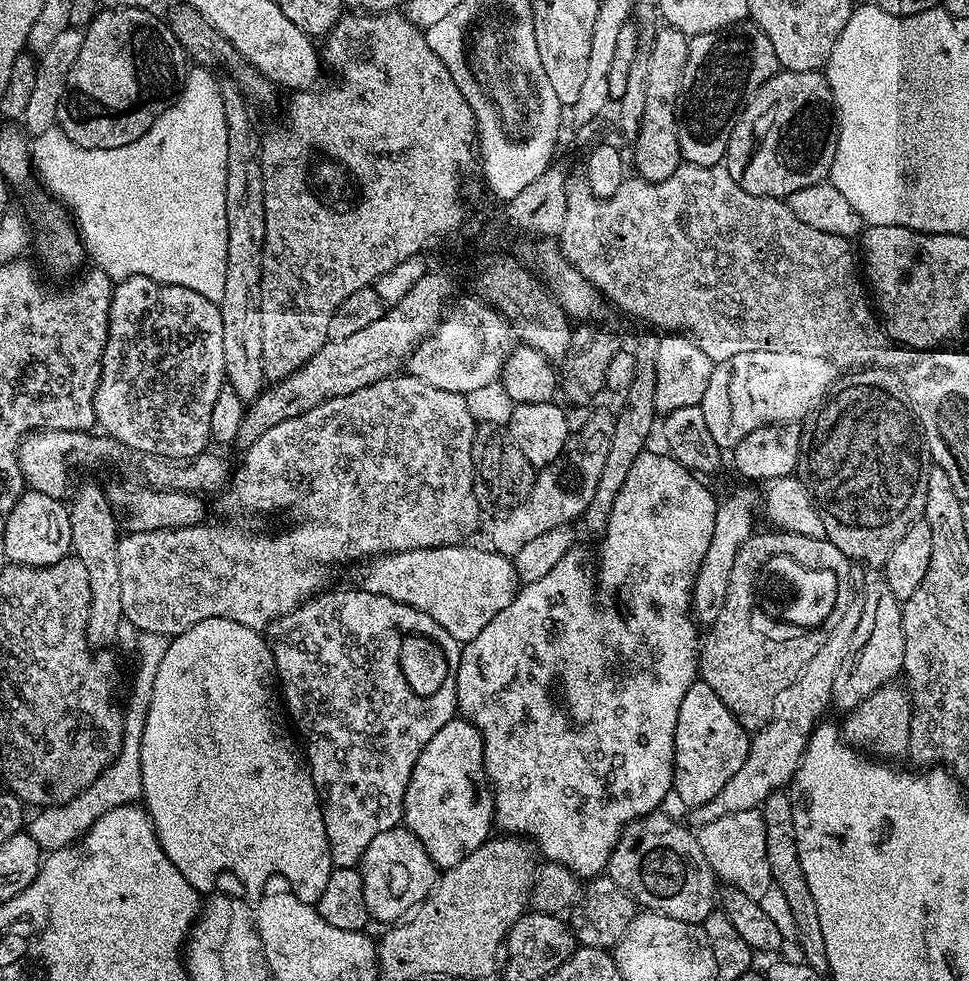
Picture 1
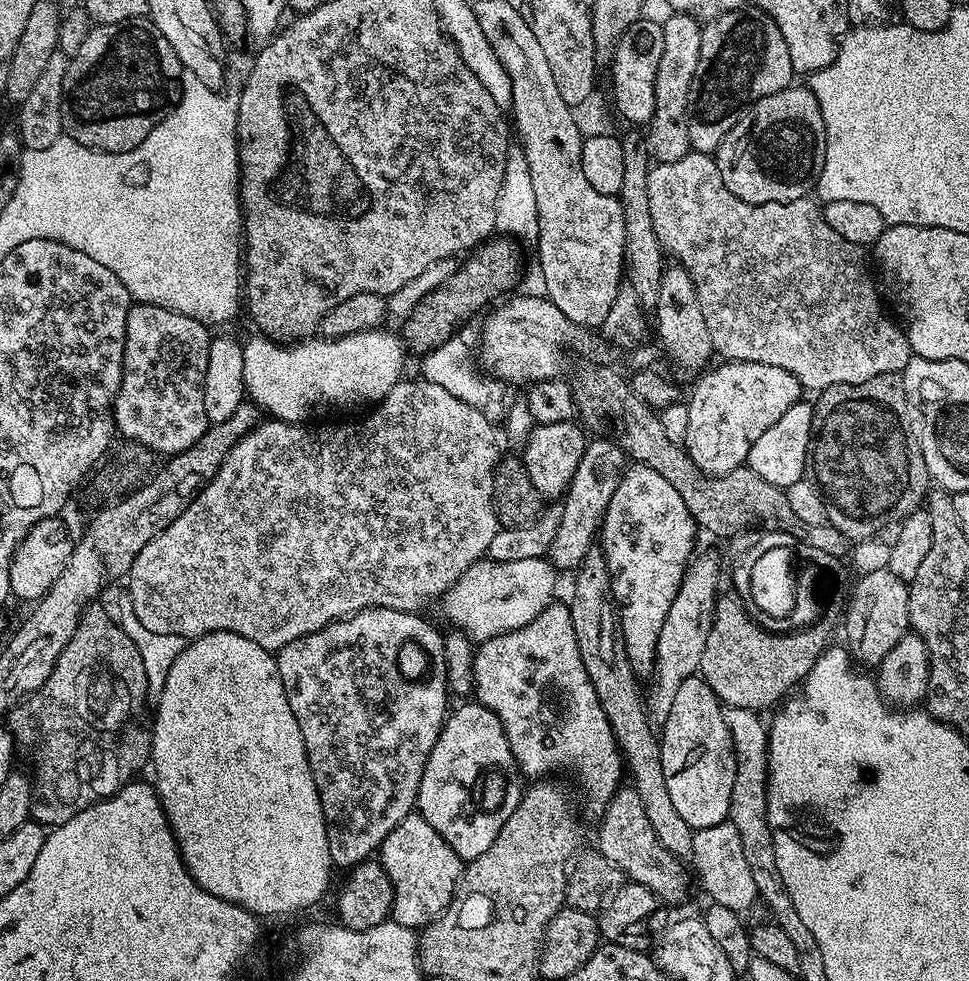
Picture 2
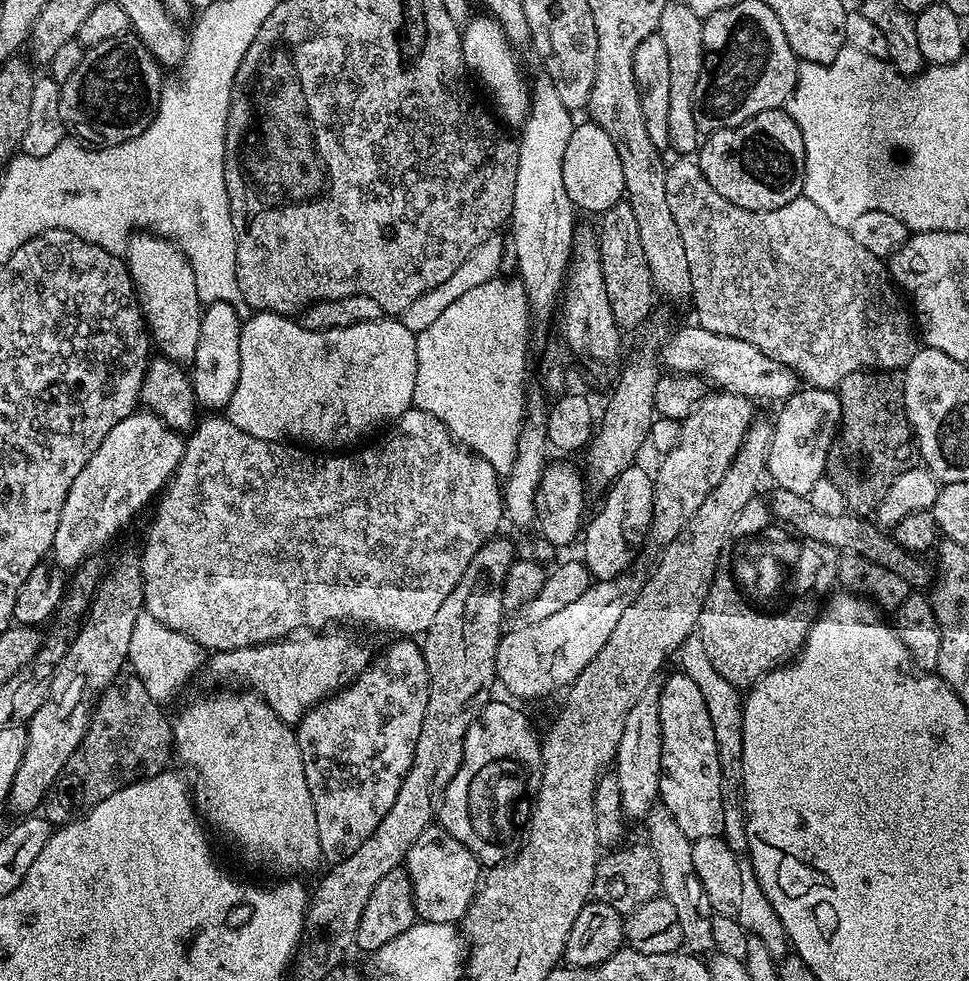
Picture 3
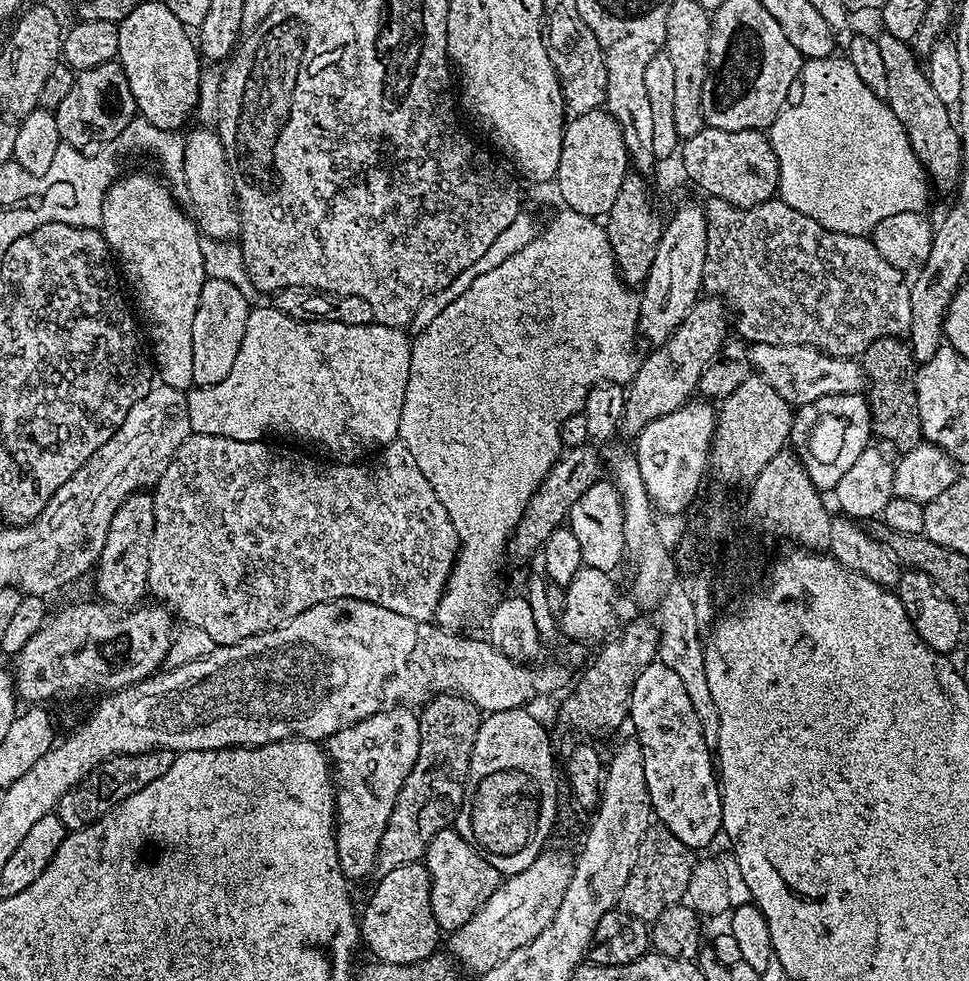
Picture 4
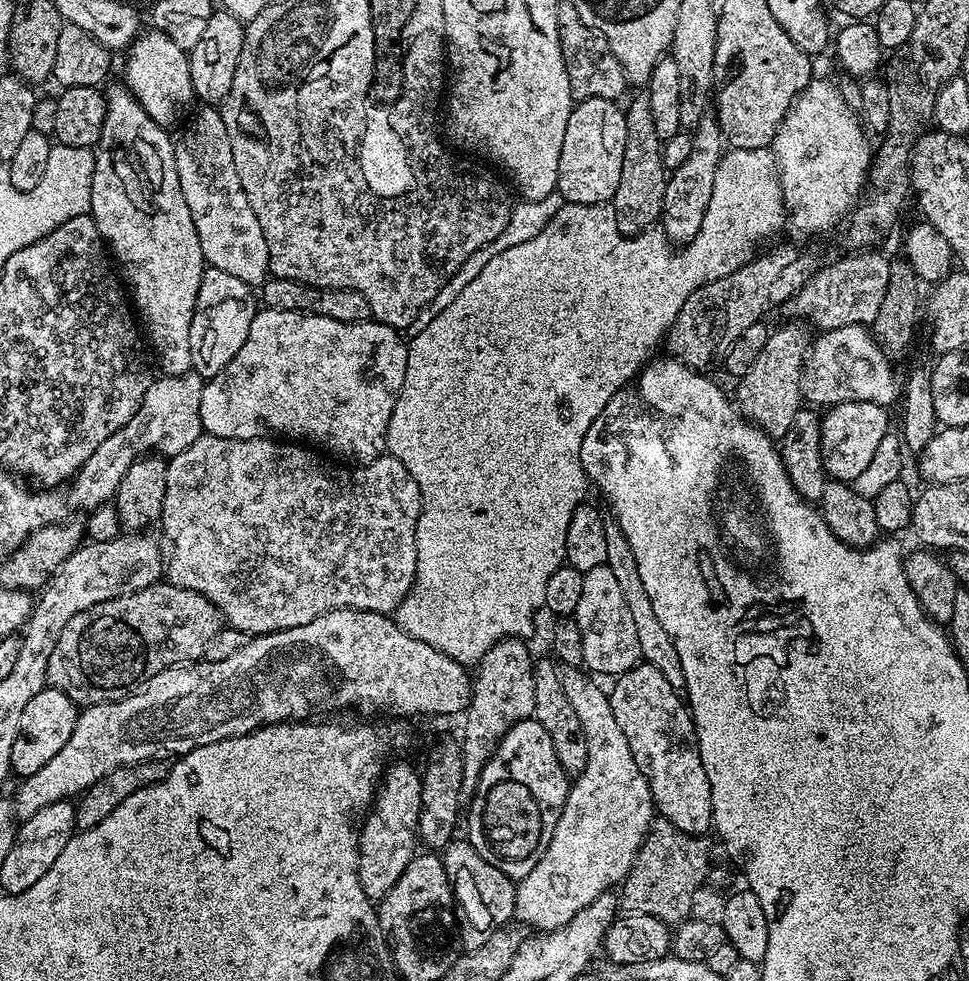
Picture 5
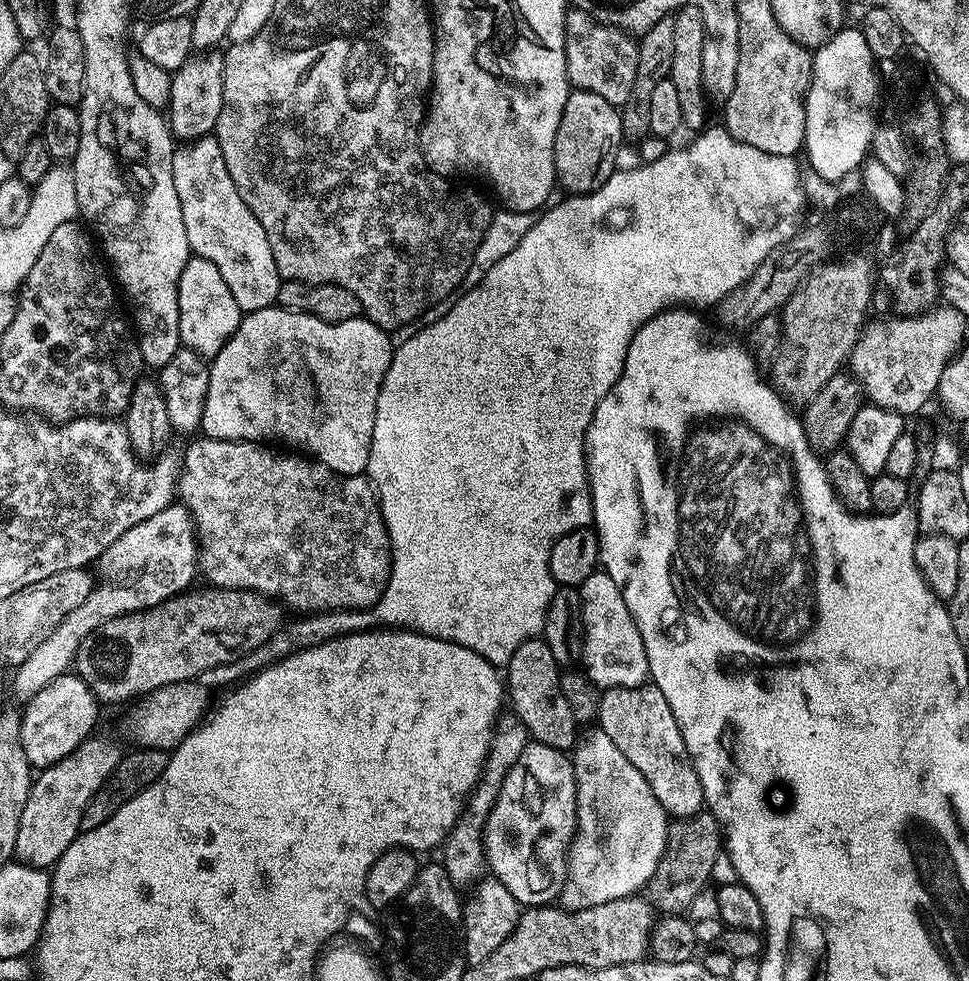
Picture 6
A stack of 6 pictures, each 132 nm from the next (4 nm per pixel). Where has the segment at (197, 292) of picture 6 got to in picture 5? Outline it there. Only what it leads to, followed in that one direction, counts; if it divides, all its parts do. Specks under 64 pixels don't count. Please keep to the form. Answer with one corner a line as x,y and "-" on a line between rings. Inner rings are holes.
209,267
198,286
197,302
190,322
191,371
211,378
226,370
226,366
230,366
230,358
234,358
238,350
242,350
242,342
246,342
250,334
250,322
254,322
257,311
257,297
246,282

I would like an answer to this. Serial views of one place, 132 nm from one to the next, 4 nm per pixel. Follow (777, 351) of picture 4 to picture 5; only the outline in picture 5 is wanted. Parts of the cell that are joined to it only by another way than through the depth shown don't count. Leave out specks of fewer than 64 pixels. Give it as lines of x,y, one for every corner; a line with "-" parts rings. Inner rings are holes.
863,324
838,326
819,333
811,341
808,359
804,362
802,396
809,405
831,406
842,402
874,402
892,406
898,400
898,380
892,369
893,361
885,354
876,337
-
844,360
848,365
844,368
-
844,372
849,376
848,384
852,388
844,389

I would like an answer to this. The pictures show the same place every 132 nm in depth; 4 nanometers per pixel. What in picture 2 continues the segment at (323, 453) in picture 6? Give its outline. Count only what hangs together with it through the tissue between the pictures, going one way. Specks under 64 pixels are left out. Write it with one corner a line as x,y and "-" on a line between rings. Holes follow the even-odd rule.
377,330
375,332
359,332
358,334
350,334
343,336
337,340
327,338
309,338
299,342
277,342
269,340
263,334
255,334
249,340
243,341
244,346
244,391
247,399
263,410
273,420
283,420
286,424
304,424
311,416
316,416
319,412
324,412
327,408
356,408
359,404
368,404
367,406
375,405
377,402
384,399
386,394
390,394
390,390
395,384
399,384
404,372
404,352
406,353
405,345
402,343
401,337
396,336
392,332
384,332
385,330

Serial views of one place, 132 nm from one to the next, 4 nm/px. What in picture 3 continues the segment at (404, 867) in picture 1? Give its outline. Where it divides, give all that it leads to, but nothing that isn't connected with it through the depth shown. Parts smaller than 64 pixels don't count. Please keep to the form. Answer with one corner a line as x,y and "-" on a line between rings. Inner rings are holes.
429,826
418,834
414,846
410,846
404,857
403,867
408,869
416,914
423,922
456,924
463,921
482,884
482,865
476,855
439,826

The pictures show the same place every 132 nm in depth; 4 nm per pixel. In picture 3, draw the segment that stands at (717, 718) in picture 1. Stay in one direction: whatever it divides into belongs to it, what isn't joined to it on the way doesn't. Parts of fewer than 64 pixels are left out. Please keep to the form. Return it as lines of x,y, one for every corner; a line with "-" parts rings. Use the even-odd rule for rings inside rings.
673,672
668,681
660,684
662,766
658,800
674,814
674,822
678,822
686,838
694,841
719,836
724,830
724,799
714,726
710,726
710,713
698,685
685,672

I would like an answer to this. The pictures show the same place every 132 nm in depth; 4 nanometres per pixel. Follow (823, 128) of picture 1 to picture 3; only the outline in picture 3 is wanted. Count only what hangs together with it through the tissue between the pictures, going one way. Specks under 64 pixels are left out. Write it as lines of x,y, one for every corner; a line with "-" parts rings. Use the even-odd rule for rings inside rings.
784,108
766,110
736,128
723,128
711,133
698,149
698,163
706,182
710,182
726,202
734,202
734,206
742,206
742,210
751,212
778,210
778,206
797,200
804,191
805,158
802,130
798,130
794,118

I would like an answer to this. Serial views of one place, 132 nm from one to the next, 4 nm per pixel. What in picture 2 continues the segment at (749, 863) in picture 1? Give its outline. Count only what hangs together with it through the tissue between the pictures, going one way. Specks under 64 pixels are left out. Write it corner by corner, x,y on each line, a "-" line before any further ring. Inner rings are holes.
731,822
697,828
693,831
690,864
694,869
695,879
696,876
700,879
700,884
711,903
726,906
729,910
741,914
747,913
746,910
752,903
757,903
754,874
750,874
746,852
742,850
742,834
738,834
738,830

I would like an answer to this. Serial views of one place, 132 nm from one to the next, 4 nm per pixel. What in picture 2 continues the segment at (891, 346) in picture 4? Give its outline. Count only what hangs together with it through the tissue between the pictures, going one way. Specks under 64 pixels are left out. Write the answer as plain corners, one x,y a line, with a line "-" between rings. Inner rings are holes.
891,372
857,384
835,384
823,389
819,396
812,413
814,435
808,445
811,479
824,499
827,523
833,524
850,542
870,539
883,533
891,520
899,522
917,511
930,492
928,467
914,455
909,429
904,429
904,415
909,415
910,409
901,377

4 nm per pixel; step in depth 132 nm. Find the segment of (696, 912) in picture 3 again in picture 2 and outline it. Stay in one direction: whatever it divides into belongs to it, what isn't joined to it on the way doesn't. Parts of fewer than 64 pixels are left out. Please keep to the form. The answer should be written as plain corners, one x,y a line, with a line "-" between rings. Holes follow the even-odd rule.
593,546
586,554
580,567
575,569
576,589
570,599
570,611
572,625
574,626
574,638
578,642
578,654
582,654
582,666
586,666
586,674
590,674
590,682
594,686
594,694
598,694
598,702
606,714
606,718
612,727
612,733
616,738
616,744
624,758
627,775
630,777
631,787
636,789
638,798
642,798
642,807
646,818
650,820
650,826
654,828
654,834
658,834
658,842
670,850
670,854
681,858
692,855
692,827
674,810
674,801
666,790
666,774
662,774
662,758
660,757
660,742
656,734
652,734
653,727
646,717
646,700
642,695
642,688
638,683
636,671
628,657
628,651
624,649
624,634
620,630
618,609
612,595
612,576
608,573
608,560
604,557
603,547

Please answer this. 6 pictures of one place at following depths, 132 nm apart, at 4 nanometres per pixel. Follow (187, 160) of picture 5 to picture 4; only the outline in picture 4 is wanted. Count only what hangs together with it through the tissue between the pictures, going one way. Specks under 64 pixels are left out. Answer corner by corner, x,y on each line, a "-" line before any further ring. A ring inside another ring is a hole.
200,126
204,128
196,128
184,141
184,166
182,169
182,177
184,176
184,184
188,187
188,196
192,199
192,204
196,207
198,214
198,226
205,237
214,240
231,241
233,238
239,237
240,234
240,218
241,210
236,199
236,191
232,185
232,171
228,165
226,158
226,150
220,141
219,131
208,129
208,126

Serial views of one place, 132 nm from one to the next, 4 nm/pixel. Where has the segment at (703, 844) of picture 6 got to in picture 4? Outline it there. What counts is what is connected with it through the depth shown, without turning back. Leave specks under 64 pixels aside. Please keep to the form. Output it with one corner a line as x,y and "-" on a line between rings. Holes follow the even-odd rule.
653,823
646,830
646,838
642,838
640,861
634,866
626,886
622,886
619,911
645,922
656,920
662,910
670,910
670,906
681,903
687,897
690,874
694,874
697,859
697,853
688,848
686,842
674,838
663,824

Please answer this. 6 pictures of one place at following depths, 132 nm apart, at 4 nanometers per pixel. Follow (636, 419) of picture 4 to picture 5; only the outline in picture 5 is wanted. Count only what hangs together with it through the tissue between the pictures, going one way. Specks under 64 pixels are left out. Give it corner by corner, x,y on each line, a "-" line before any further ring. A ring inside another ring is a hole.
784,244
774,252
759,256
736,272
702,285
686,298
686,306
678,310
678,318
674,318
666,337
666,345
672,351
669,353
675,359
697,370
712,370
708,368
723,365
726,354
730,354
730,346
742,338
742,330
761,323
764,315
779,304
780,307
787,305
802,291
818,267
818,261
810,253
792,244

